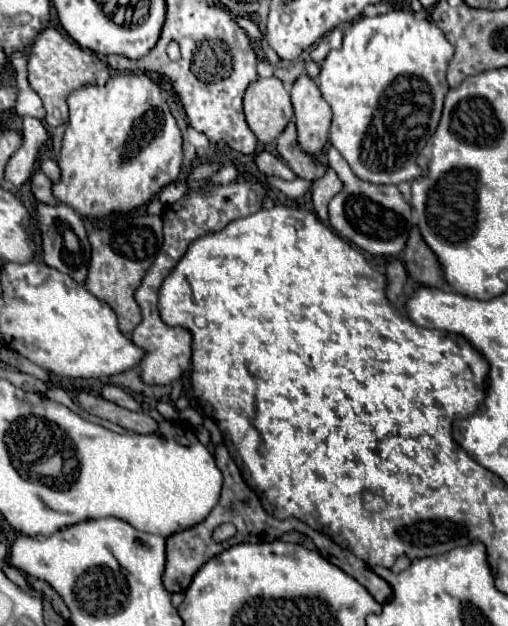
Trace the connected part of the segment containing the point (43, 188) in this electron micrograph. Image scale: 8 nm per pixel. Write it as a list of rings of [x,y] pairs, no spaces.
[[[35,173],[31,177],[31,185],[33,185],[33,195],[37,201],[47,203],[47,205],[57,205],[59,201],[53,197],[53,183],[47,179],[45,173]]]

